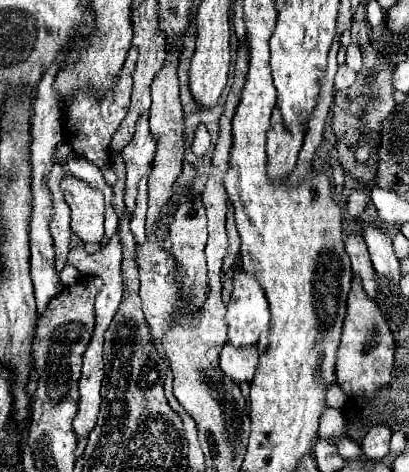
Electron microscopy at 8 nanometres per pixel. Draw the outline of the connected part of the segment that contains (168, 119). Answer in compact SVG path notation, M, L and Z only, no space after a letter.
M167 44L167 56L165 64L161 66L159 74L155 74L151 82L151 114L149 114L149 128L157 142L157 152L153 160L153 170L149 174L149 200L147 200L147 234L151 234L151 226L157 222L161 208L173 194L173 184L183 168L183 154L185 154L185 122L183 122L183 110L179 100L179 80L177 80L177 66L179 66L179 50L175 46Z

